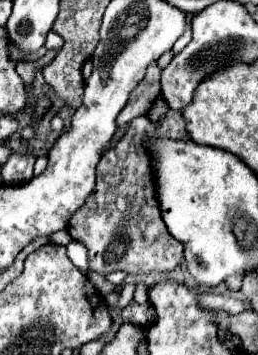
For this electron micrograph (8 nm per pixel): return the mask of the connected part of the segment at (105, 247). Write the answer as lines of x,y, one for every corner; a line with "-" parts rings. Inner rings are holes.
168,111
160,125
154,125
146,115
136,117
124,137
104,151
96,167
96,187
88,195
86,203
70,219
68,231
72,239
78,239
88,247
90,271
108,275
112,271
124,273
168,273
172,271
184,253
180,241
176,241
160,215
158,201
154,197
150,155
146,153
142,139
146,135
160,135
172,139
190,139
184,127
184,119
178,111

